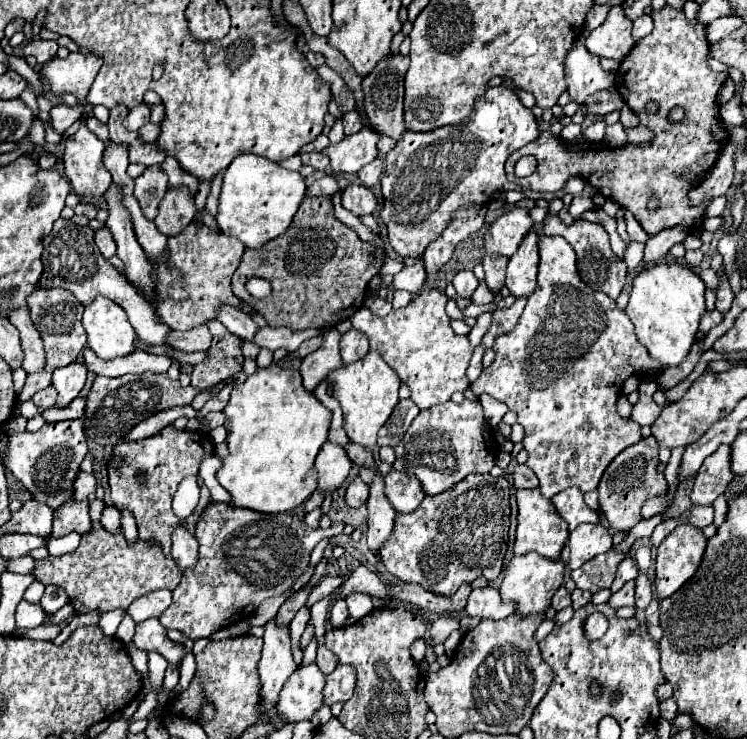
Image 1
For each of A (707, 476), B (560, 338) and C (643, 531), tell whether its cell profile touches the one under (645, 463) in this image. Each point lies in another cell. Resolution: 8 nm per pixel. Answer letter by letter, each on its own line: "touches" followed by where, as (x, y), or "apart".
A: apart
B: touches (614, 458)
C: touches (634, 525)

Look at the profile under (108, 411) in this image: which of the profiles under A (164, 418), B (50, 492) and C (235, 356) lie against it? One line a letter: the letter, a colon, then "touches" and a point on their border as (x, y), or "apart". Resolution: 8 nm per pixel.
A: touches (156, 413)
B: touches (84, 432)
C: touches (197, 387)

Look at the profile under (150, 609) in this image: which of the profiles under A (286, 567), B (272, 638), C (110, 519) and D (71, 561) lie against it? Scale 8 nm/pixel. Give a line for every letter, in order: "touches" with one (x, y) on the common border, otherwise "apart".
A: touches (169, 605)
B: apart
C: apart
D: touches (147, 593)

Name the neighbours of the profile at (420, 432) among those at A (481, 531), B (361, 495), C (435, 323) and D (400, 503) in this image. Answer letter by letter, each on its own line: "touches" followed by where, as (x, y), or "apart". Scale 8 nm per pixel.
A: touches (456, 482)
B: apart
C: touches (435, 404)
D: touches (412, 476)

